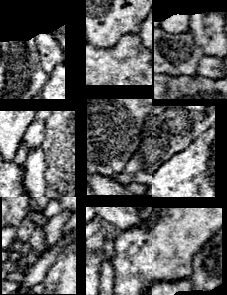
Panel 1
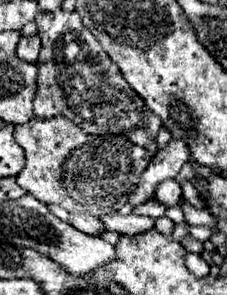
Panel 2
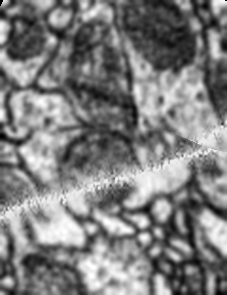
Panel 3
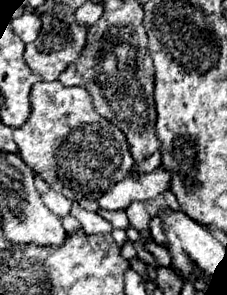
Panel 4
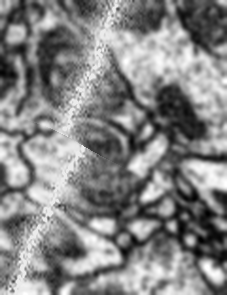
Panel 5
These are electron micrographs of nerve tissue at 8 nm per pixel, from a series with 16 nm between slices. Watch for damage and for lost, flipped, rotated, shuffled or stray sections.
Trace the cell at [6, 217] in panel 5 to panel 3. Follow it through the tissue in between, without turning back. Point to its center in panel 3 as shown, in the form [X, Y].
[2, 152]

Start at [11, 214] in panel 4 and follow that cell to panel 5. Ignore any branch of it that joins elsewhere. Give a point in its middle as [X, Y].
[80, 254]

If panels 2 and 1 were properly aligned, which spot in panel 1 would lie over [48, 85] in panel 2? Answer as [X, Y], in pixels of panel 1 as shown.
[178, 88]

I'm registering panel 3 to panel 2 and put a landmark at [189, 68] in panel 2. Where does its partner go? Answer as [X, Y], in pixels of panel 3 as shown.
[190, 104]

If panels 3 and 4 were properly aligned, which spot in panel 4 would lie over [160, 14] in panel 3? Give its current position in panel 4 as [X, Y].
[188, 17]

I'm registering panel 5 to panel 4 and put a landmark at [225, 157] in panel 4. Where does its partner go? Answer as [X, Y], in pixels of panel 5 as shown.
[209, 90]

